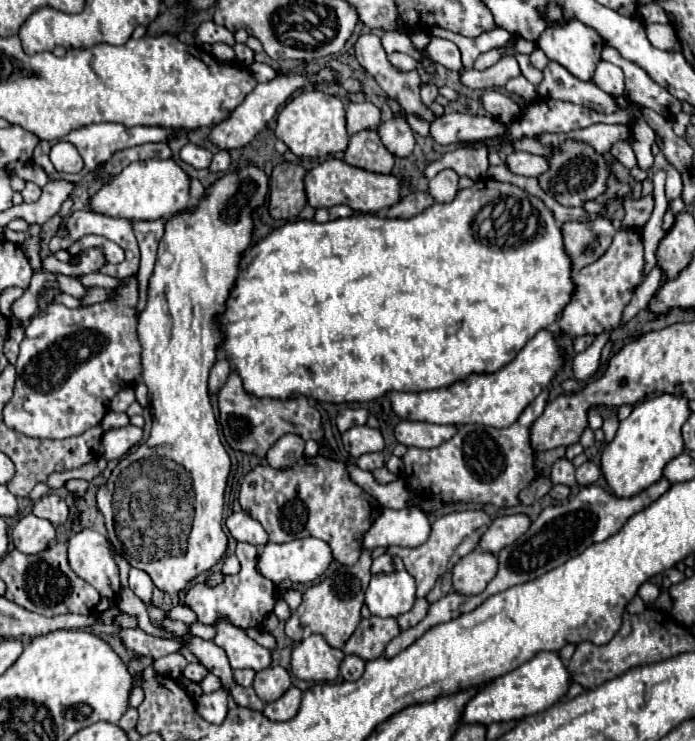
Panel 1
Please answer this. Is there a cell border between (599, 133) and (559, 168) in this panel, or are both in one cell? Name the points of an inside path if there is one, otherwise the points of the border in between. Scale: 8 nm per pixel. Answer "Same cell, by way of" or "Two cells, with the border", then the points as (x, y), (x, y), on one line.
Two cells, with the border (557, 147), (566, 140), (575, 140), (589, 144), (598, 154), (603, 155)

